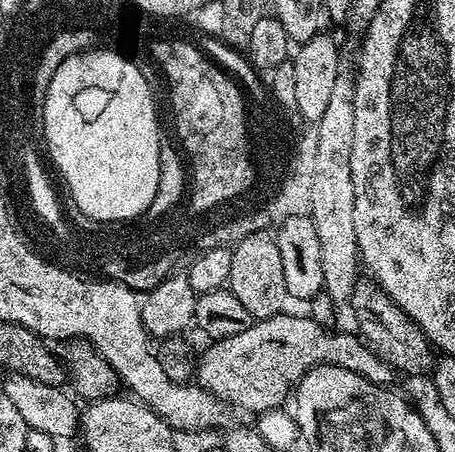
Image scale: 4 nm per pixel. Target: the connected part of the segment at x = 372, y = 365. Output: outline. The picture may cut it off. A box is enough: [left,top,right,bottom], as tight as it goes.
[196,313,396,416]

